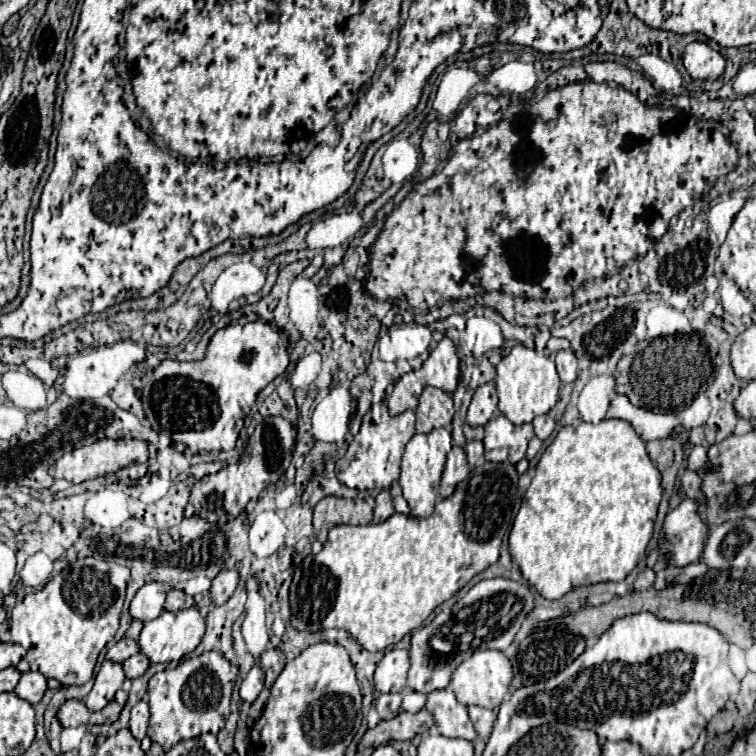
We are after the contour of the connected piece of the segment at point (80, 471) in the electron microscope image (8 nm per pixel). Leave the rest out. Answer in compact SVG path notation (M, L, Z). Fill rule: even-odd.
M98 440L90 446L84 446L84 448L78 448L66 456L62 456L50 470L50 474L54 478L62 478L62 480L68 480L72 484L80 484L84 480L92 480L92 478L98 478L98 476L106 476L110 472L116 472L120 468L126 468L134 462L146 462L148 460L148 444L144 440Z

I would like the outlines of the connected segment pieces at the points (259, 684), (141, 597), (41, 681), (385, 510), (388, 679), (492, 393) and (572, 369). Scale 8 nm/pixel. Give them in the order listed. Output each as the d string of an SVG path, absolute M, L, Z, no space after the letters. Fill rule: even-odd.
M254 666L248 672L248 676L244 678L242 686L240 686L240 698L244 702L250 702L252 704L258 698L258 694L262 692L262 688L264 688L264 672L262 672L260 666Z
M150 582L148 586L142 586L130 604L130 616L148 622L158 618L164 612L164 600L166 600L166 588L160 582Z
M24 672L18 686L16 686L16 694L24 700L28 700L32 706L38 704L44 696L44 692L48 690L46 684L46 676L40 672Z
M388 490L380 492L378 498L376 498L376 506L374 506L374 518L372 522L374 524L380 524L380 522L386 522L392 514L394 514L394 504L392 504L392 496Z
M394 648L386 652L384 658L380 660L374 674L374 682L378 688L390 686L392 692L402 692L406 690L408 670L410 670L410 652Z
M488 382L484 386L480 386L470 402L468 408L468 416L466 422L470 426L484 426L486 422L490 422L496 416L496 408L498 408L498 394L496 394L496 384Z
M560 350L556 354L556 368L558 368L558 376L562 382L574 382L576 380L576 356L572 350Z

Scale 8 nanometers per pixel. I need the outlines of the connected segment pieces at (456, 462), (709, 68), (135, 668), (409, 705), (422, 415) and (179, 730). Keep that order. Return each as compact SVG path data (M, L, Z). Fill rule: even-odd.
M452 446L448 452L448 462L442 474L442 484L440 484L440 496L448 498L456 490L456 486L470 474L470 466L466 462L466 454L460 446Z
M690 42L682 54L684 68L694 80L716 80L724 72L724 58L704 42Z
M138 652L138 654L130 656L122 666L124 666L126 678L138 678L138 676L142 676L146 672L146 668L150 666L150 660L142 652Z
M404 692L404 700L402 700L402 708L406 712L418 712L422 710L426 704L426 696L420 692Z
M428 386L422 396L420 404L416 408L416 432L426 434L434 428L444 428L452 424L454 416L454 406L452 406L452 396Z
M202 652L196 658L182 660L174 670L166 668L156 672L148 682L150 740L158 742L168 752L174 744L198 738L204 732L218 734L230 716L230 696L236 676L238 668L232 666L220 652Z

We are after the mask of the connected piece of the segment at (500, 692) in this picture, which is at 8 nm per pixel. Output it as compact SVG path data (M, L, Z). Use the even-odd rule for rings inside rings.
M474 650L472 656L456 666L450 680L450 690L466 706L482 706L494 710L510 690L512 664L500 650Z

